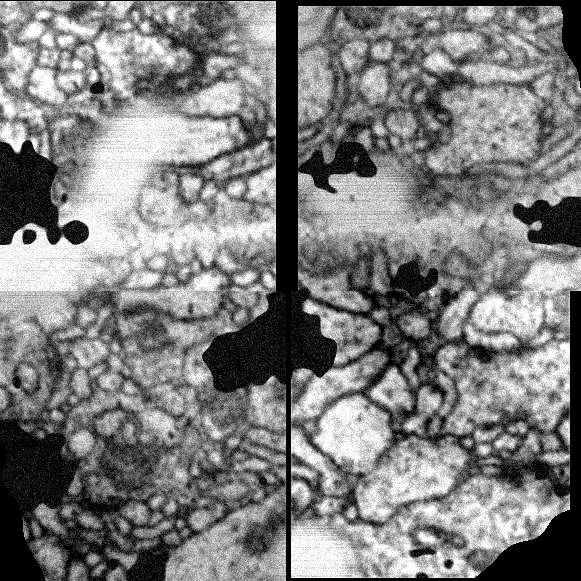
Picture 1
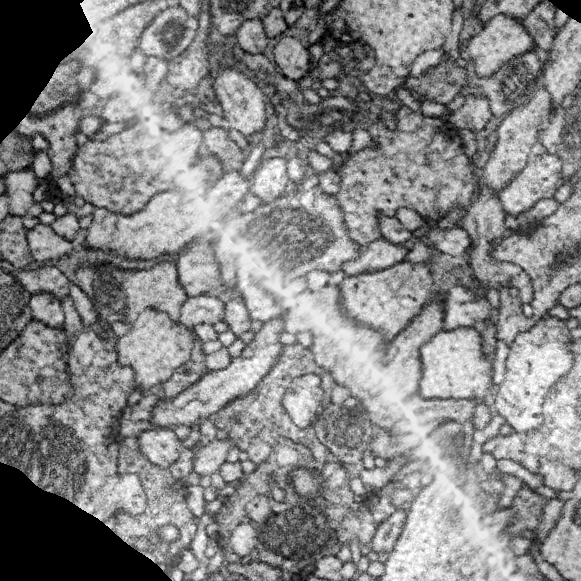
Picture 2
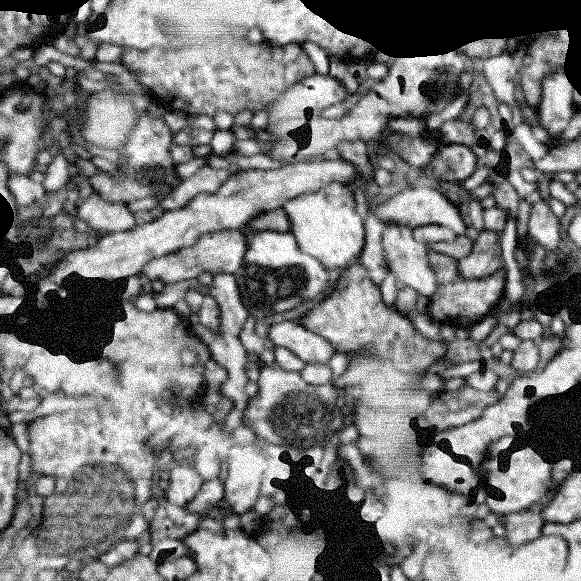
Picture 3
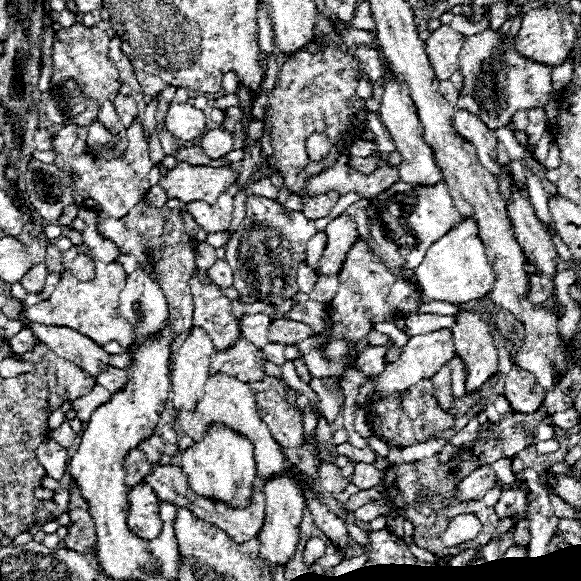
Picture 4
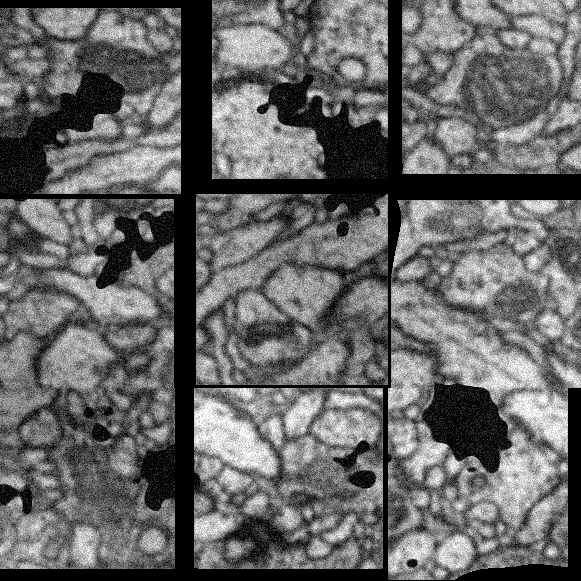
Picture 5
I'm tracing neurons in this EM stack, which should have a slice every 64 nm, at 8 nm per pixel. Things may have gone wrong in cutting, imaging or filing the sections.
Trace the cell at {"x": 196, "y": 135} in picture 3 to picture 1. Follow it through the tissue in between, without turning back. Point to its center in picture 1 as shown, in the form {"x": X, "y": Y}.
{"x": 508, "y": 442}

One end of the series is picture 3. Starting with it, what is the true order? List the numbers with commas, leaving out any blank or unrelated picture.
3, 4, 5, 2, 1

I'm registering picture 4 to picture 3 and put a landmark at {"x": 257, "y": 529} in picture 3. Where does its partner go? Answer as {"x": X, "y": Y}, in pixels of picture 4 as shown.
{"x": 153, "y": 202}

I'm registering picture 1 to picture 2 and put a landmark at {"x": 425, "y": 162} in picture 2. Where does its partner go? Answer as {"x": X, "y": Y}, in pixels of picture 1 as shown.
{"x": 448, "y": 249}

